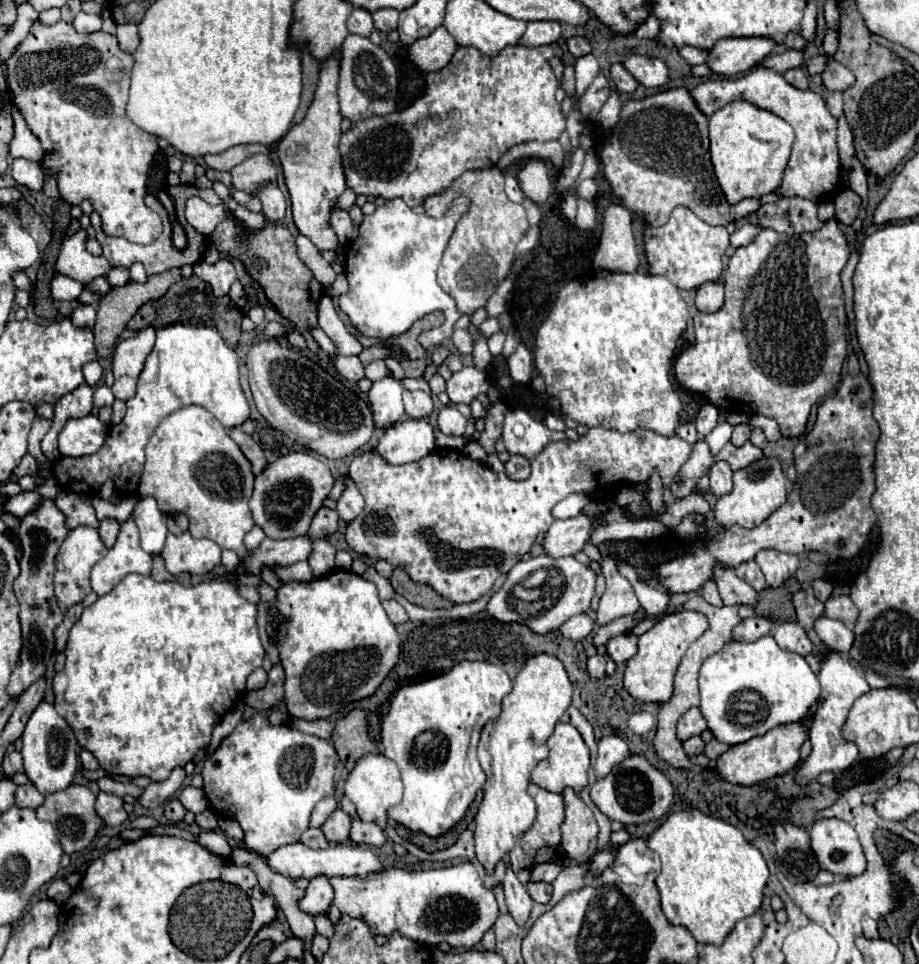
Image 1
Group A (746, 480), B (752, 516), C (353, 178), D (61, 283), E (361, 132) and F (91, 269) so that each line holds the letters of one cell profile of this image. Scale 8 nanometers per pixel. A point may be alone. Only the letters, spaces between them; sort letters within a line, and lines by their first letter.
A B
C E
D
F

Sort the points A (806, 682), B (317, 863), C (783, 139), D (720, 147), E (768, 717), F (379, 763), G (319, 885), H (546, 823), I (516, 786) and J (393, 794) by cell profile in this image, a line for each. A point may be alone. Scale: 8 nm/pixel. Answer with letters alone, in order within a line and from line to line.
A E
B
C D
F J
G
H
I

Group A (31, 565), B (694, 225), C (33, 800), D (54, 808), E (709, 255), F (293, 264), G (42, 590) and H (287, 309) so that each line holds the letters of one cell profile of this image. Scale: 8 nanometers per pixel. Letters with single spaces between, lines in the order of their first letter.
A G
B E
C
D
F H

